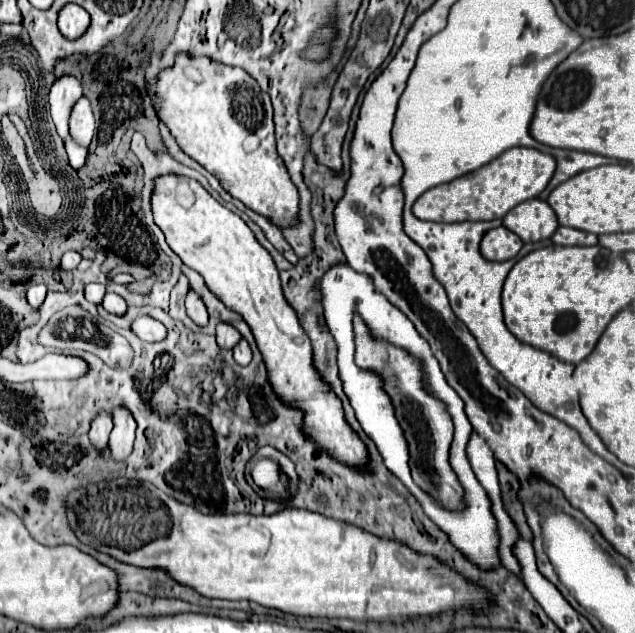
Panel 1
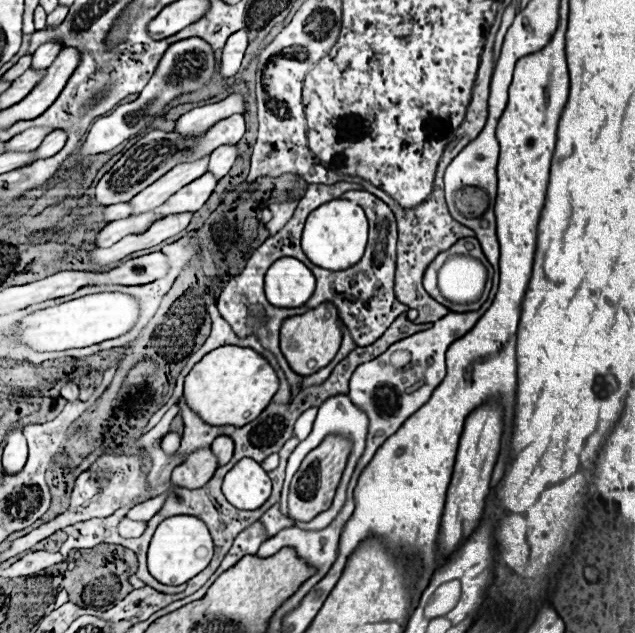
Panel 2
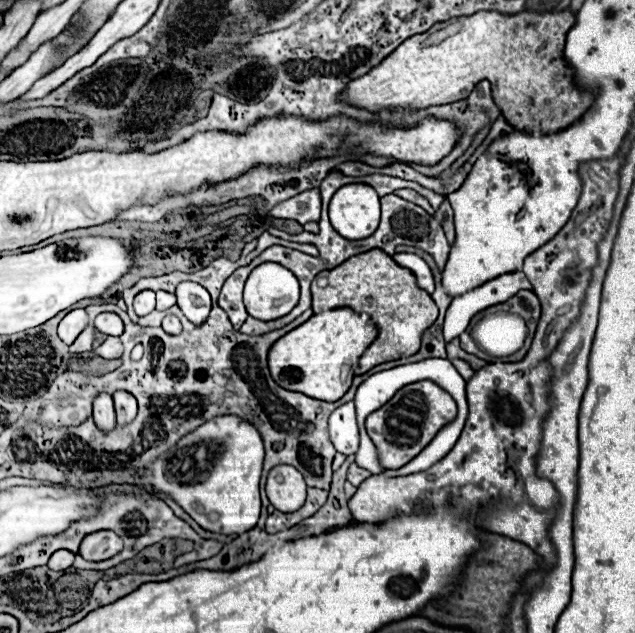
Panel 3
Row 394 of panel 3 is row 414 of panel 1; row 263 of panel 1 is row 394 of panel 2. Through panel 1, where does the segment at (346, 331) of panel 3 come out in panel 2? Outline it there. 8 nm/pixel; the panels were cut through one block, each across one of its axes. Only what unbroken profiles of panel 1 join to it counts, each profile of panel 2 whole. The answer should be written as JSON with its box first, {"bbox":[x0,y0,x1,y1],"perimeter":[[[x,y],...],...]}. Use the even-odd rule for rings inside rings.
{"bbox":[184,346,278,426],"perimeter":[[[220,346],[206,354],[184,378],[184,398],[188,408],[200,414],[200,420],[210,426],[244,426],[258,418],[278,390],[278,376],[252,348]],[[216,382],[216,398],[212,400],[212,384]]]}

